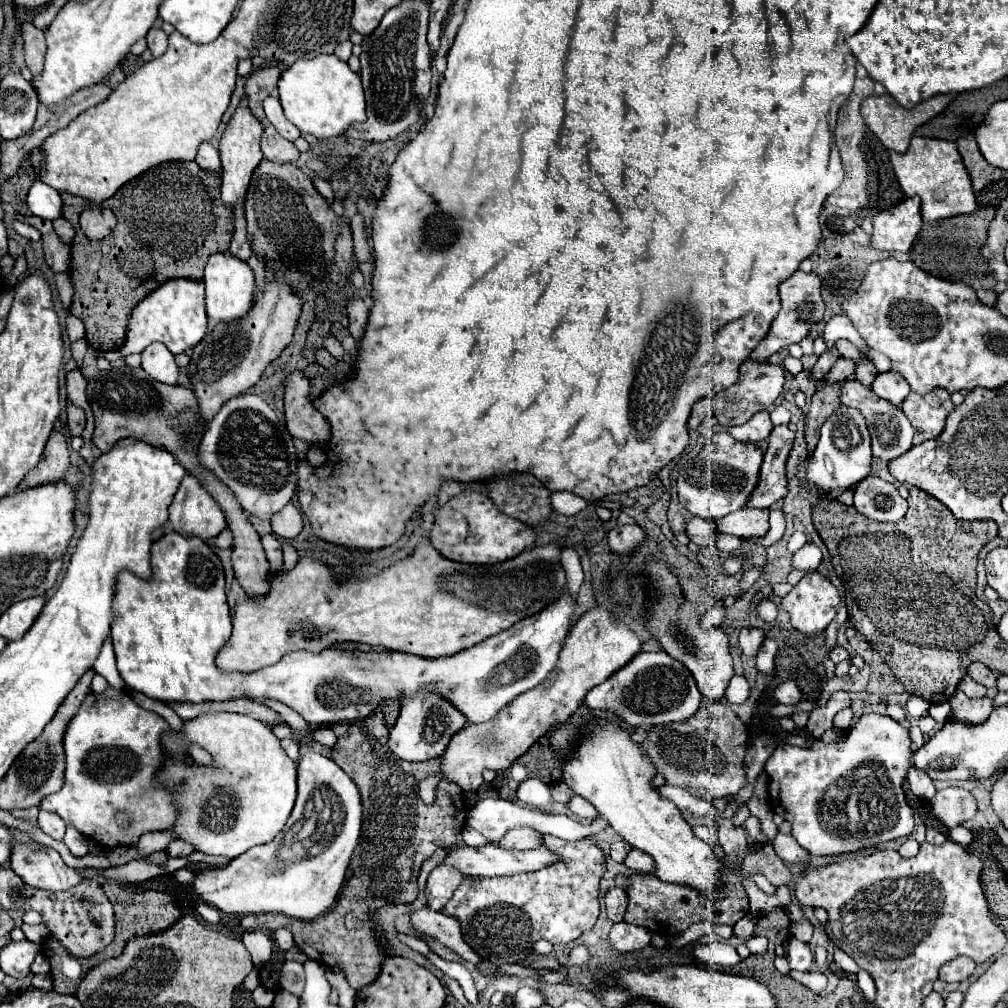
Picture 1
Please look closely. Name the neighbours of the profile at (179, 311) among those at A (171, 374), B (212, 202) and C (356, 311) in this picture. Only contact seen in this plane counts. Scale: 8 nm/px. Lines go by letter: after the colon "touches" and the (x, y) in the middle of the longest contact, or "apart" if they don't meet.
A: touches (160, 343)
B: touches (149, 294)
C: apart

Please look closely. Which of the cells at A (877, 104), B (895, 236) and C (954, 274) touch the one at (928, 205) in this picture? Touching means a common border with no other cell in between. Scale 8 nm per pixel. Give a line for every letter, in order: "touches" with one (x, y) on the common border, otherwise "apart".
A: touches (906, 150)
B: touches (920, 205)
C: touches (951, 216)

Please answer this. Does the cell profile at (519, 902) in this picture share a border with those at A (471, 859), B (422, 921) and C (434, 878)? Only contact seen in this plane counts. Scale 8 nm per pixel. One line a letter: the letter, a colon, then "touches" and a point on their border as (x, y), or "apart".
A: touches (525, 871)
B: touches (462, 934)
C: touches (453, 891)

